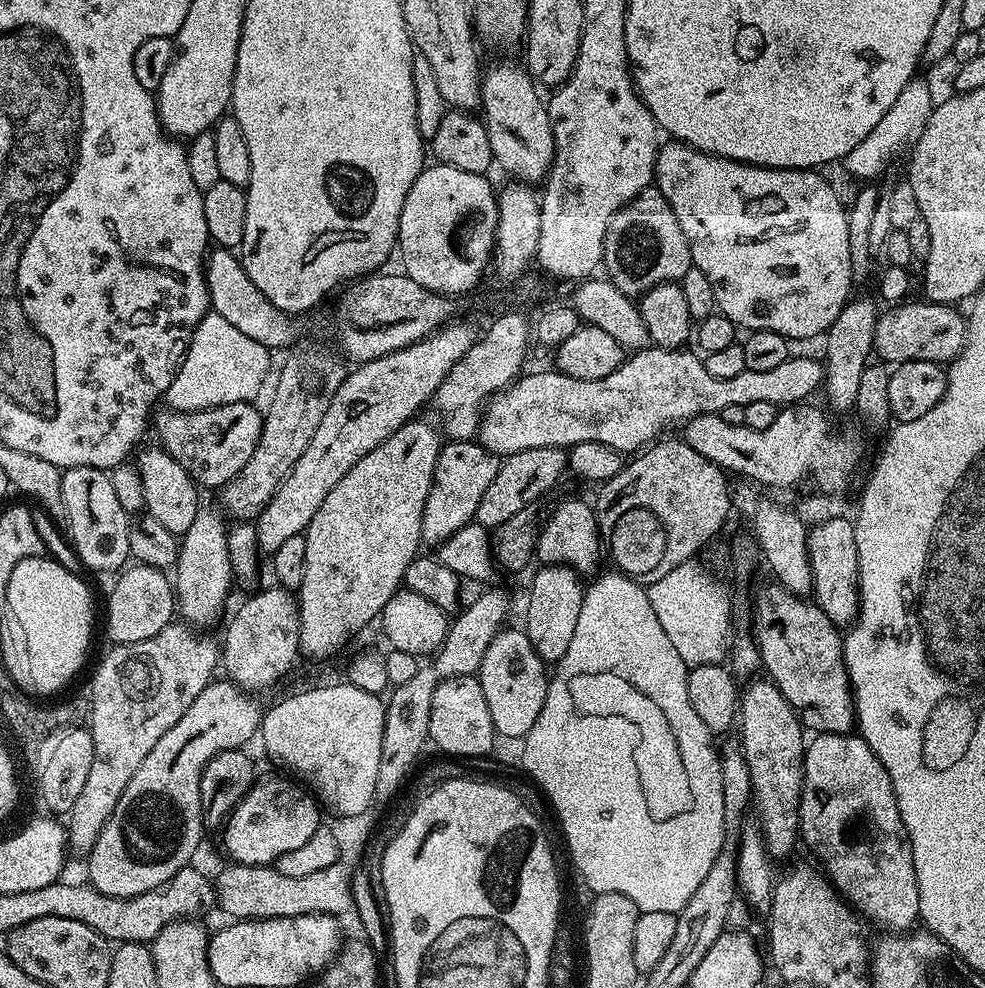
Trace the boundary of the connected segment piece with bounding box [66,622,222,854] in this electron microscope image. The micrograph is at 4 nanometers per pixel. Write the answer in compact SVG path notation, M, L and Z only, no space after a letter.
M184 622L167 624L154 638L112 644L109 649L92 676L90 691L94 763L72 811L66 816L67 843L71 847L73 844L81 854L91 852L110 814L114 814L122 790L130 786L130 778L134 778L146 754L150 754L158 738L186 714L190 702L212 683L222 660L221 645L217 641L215 644L208 634L197 634Z

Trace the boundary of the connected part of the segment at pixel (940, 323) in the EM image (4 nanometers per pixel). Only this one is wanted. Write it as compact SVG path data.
M908 303L889 307L884 310L888 312L879 313L872 343L875 355L892 366L911 360L934 360L944 366L955 360L957 354L964 349L965 317L959 316L957 309L950 304Z

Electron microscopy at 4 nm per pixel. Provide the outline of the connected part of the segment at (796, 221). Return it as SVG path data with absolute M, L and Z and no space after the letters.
M667 142L668 144L661 143L656 153L656 170L654 173L655 187L659 188L660 193L666 198L666 202L670 206L670 210L674 210L674 218L678 218L678 226L682 226L682 234L686 234L686 242L690 246L690 254L692 255L692 267L702 270L702 274L706 274L706 278L710 282L710 287L714 290L714 298L716 299L716 306L719 315L730 318L741 329L748 328L747 330L755 330L761 332L762 330L770 330L774 334L782 334L787 336L789 341L796 342L796 340L812 340L823 337L827 333L829 326L834 322L834 318L838 318L838 314L842 314L844 305L848 303L850 297L853 295L854 283L851 276L850 266L850 243L849 243L849 231L847 230L847 211L845 201L840 201L840 196L823 180L819 175L821 174L816 170L809 170L807 168L763 168L757 164L743 164L737 160L731 160L730 158L722 158L721 156L715 156L709 152L700 152L696 148L690 147L689 144L681 144L679 142Z

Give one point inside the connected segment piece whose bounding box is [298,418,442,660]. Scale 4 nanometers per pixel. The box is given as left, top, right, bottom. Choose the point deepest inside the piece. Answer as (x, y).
(367, 530)

